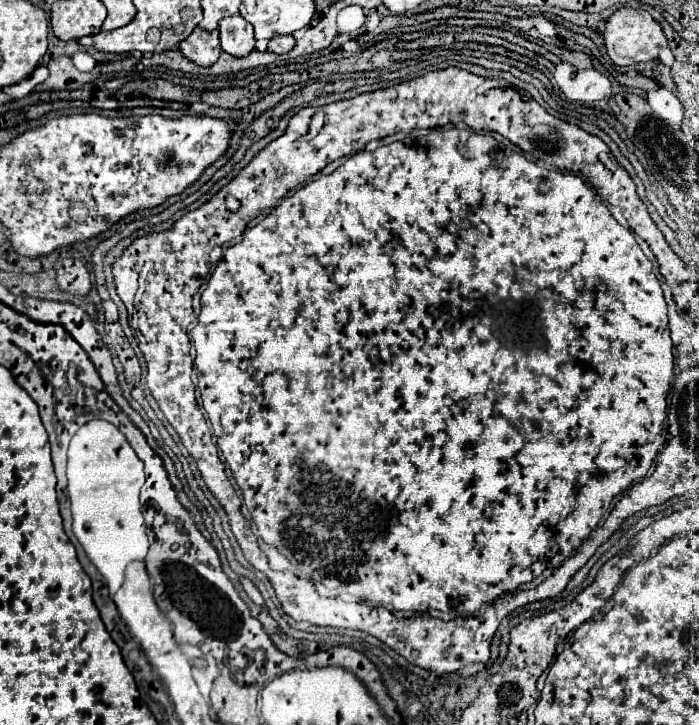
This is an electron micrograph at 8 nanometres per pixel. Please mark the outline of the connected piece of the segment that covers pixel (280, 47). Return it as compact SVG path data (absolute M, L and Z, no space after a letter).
M283 35L283 37L273 37L269 41L269 51L273 53L289 53L295 45L295 39L293 35Z

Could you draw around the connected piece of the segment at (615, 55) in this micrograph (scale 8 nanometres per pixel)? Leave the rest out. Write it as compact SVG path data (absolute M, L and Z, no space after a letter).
M621 7L615 11L603 29L603 39L607 53L615 65L633 65L641 61L653 61L659 57L659 51L667 47L667 37L661 29L661 25L643 9L633 9L633 7Z

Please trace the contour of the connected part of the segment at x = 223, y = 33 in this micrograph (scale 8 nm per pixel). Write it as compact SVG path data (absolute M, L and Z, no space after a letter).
M241 15L225 17L219 23L219 37L221 49L235 57L245 57L255 49L253 25L249 25Z

